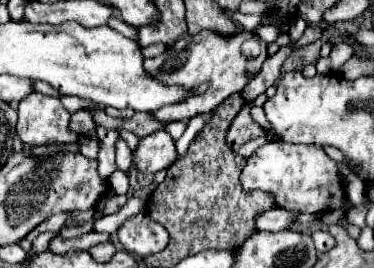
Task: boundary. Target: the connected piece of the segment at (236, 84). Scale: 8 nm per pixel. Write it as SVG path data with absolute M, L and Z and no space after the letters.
M201 30L197 36L185 36L177 40L173 46L169 46L161 56L147 58L143 62L145 72L163 84L177 84L187 90L197 88L199 84L209 84L209 88L203 94L195 94L193 98L181 100L177 104L169 104L165 108L159 108L157 112L151 112L151 116L163 124L175 122L175 120L191 120L197 114L215 110L225 98L229 98L235 92L241 92L249 80L255 78L255 74L261 70L261 64L267 58L267 44L257 38L255 32L239 32L231 38L219 36L209 30Z

